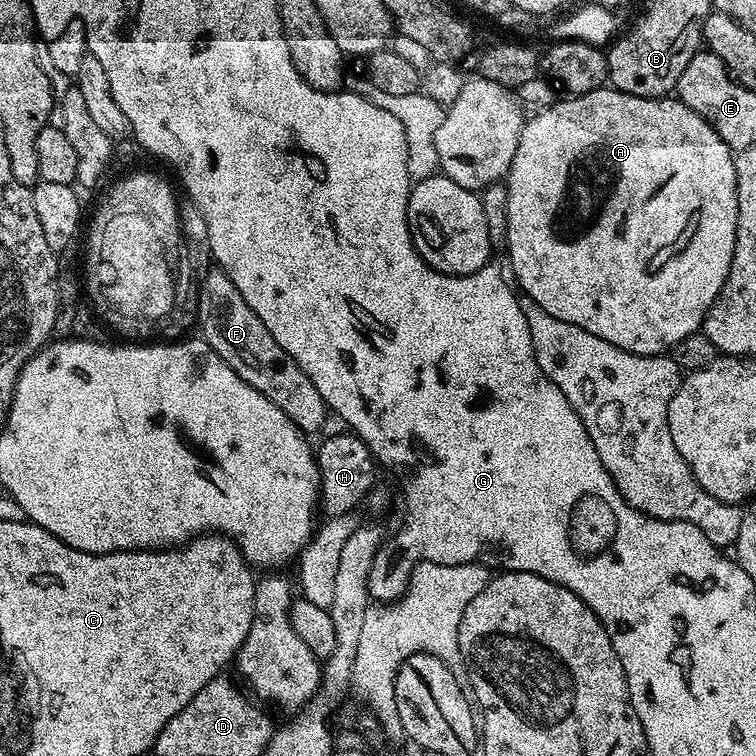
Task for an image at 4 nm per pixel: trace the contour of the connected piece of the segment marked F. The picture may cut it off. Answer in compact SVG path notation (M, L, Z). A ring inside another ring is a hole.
M213 270L202 276L198 287L199 300L196 306L196 319L198 328L204 331L201 332L203 339L207 340L208 345L235 370L238 378L242 378L250 386L254 386L254 390L266 394L266 398L270 398L270 402L274 402L274 406L278 406L278 410L282 410L282 414L286 414L286 418L290 418L290 422L294 422L294 426L298 426L301 432L305 434L319 433L324 419L330 413L322 394L318 394L318 390L314 390L314 382L310 382L310 378L306 378L304 371L297 366L296 360L290 358L286 354L286 350L282 350L282 346L278 346L278 342L274 342L274 334L270 334L270 330L266 330L266 326L262 326L262 318L258 318L258 314L254 314L254 310L250 310L250 306L246 306L246 298L242 298L242 294L238 294L238 286L234 286L234 282L230 282L230 278L224 272Z

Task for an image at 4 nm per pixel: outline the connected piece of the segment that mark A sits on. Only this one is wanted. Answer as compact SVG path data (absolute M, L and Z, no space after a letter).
M601 86L594 89L593 92L584 92L580 96L569 95L568 100L564 98L557 99L546 110L529 115L524 121L524 129L518 138L518 148L514 150L514 158L510 162L510 170L506 177L508 186L508 201L506 202L506 218L508 219L508 242L506 247L506 255L512 263L512 272L516 275L515 283L520 283L519 291L523 295L528 296L534 302L538 302L538 306L542 310L546 310L546 314L554 314L554 318L562 318L562 322L570 322L570 326L582 326L582 330L590 330L590 334L594 334L598 338L602 338L606 342L610 342L614 346L618 346L622 350L626 350L630 354L638 354L639 356L659 356L667 353L678 342L682 342L682 338L686 338L690 334L701 331L706 314L710 310L710 306L714 302L714 298L718 298L718 294L722 290L722 286L728 277L730 270L730 262L734 254L734 242L736 241L736 227L738 226L738 194L736 193L736 161L734 159L733 149L729 148L726 142L722 142L722 138L702 119L694 110L690 110L690 106L686 106L679 98L642 98L634 94L626 94L620 92L611 86Z

